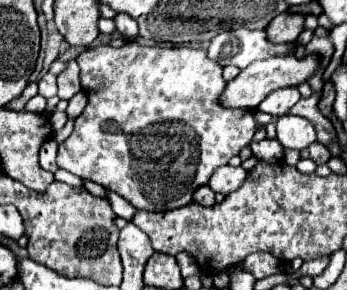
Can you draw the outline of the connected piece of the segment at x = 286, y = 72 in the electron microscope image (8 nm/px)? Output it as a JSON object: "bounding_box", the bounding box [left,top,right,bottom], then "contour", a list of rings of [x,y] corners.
{"bounding_box":[219,55,319,109],"contour":[[[287,55],[287,57],[269,57],[263,61],[255,61],[247,69],[243,69],[233,81],[227,83],[227,87],[223,89],[223,95],[219,97],[219,103],[223,103],[223,107],[231,107],[231,109],[257,109],[259,103],[271,91],[281,89],[281,87],[297,87],[299,83],[307,81],[309,75],[317,69],[319,69],[317,55],[307,55],[303,59],[297,59],[295,55]]]}

